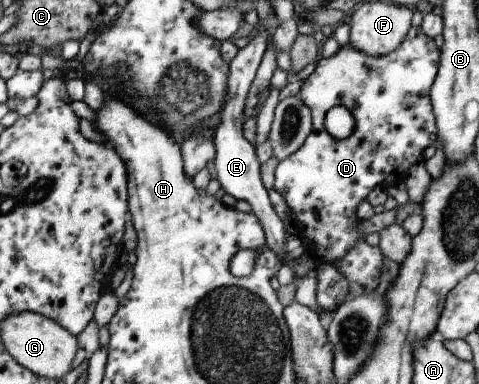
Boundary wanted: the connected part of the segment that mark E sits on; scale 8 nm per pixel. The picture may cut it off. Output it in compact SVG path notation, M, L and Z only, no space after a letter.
M258 25L254 27L257 35L253 37L244 47L238 49L235 57L229 62L224 106L219 111L219 123L215 129L213 142L215 145L214 167L215 177L219 181L221 188L228 197L236 201L246 201L250 205L251 212L262 226L267 246L279 257L284 255L283 243L286 233L282 228L282 220L274 213L267 191L262 186L260 175L258 174L258 163L255 149L242 134L242 123L245 108L245 101L250 84L254 79L261 57L265 52L266 33Z

